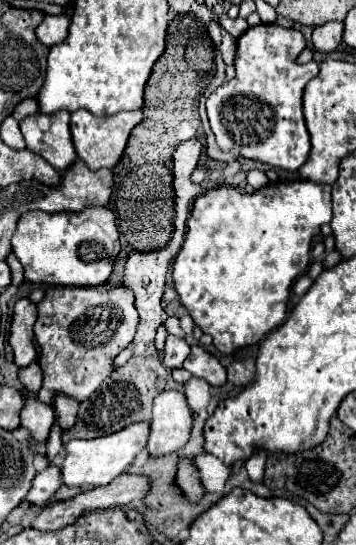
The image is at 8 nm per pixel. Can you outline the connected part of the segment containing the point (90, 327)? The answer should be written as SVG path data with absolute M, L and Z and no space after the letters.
M124 286L108 292L96 288L48 288L44 300L38 304L38 320L34 324L34 334L42 346L40 366L44 384L40 388L40 400L52 406L56 392L64 392L80 402L86 400L112 374L112 360L132 342L136 324L134 294Z

